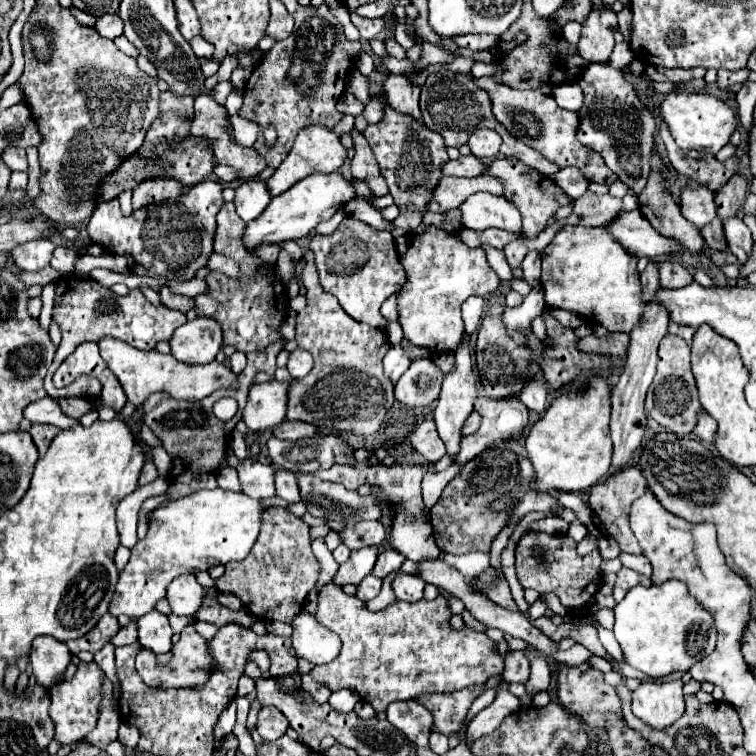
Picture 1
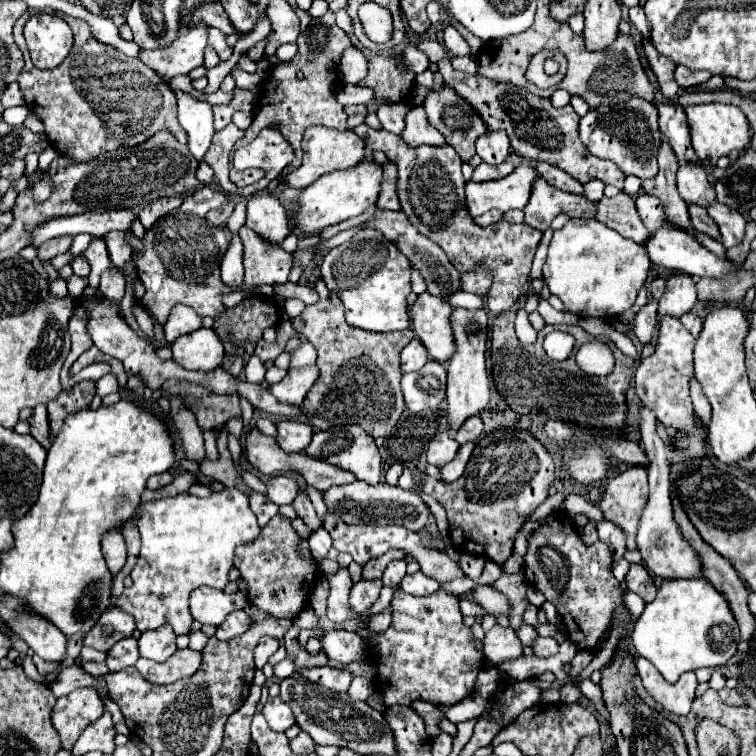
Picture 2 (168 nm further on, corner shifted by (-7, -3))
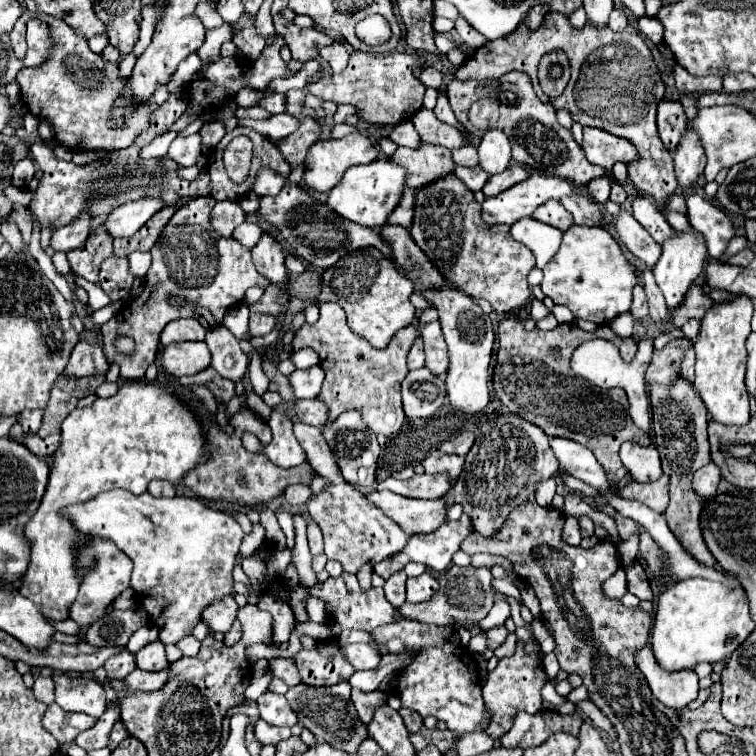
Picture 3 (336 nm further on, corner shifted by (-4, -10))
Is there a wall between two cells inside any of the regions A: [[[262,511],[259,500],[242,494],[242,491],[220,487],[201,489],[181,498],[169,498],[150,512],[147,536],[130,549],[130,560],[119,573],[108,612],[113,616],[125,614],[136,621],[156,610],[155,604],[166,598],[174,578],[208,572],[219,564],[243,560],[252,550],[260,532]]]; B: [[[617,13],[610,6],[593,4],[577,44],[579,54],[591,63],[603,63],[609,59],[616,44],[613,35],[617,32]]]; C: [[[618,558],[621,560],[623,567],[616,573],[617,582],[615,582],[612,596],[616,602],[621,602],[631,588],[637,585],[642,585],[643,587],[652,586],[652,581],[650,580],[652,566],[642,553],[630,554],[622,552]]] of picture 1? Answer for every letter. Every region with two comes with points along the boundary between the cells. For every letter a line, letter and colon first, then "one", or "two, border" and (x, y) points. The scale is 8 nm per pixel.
A: one
B: one
C: two, border (623, 567), (629, 567), (649, 577)

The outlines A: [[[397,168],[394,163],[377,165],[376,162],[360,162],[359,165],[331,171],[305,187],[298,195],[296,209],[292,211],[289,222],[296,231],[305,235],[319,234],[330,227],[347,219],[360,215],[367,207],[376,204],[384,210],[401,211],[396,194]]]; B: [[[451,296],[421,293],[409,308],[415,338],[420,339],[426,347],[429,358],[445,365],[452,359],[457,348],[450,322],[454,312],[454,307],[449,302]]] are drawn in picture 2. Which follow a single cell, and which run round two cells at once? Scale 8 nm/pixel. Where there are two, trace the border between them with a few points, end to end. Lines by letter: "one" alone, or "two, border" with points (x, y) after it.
A: two, border (379, 165), (382, 175), (375, 203)
B: one

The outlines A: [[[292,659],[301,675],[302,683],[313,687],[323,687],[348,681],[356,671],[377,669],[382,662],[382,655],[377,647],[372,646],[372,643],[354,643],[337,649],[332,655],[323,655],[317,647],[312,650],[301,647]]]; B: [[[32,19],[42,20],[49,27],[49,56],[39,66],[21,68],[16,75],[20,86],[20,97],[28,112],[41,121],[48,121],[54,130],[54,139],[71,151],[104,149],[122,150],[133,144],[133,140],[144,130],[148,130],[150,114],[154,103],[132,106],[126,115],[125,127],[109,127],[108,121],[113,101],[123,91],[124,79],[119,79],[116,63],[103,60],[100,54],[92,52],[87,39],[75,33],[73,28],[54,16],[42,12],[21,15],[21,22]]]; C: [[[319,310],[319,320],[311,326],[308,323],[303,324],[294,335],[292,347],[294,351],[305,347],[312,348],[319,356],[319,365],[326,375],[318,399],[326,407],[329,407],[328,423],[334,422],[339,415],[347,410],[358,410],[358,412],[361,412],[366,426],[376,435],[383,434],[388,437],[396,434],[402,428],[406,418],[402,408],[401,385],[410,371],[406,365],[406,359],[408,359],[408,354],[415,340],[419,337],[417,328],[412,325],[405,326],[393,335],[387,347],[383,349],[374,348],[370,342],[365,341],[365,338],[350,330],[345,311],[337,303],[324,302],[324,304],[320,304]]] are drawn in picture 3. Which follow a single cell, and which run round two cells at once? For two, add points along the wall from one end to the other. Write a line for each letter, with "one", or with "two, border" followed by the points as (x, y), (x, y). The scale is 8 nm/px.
A: two, border (341, 648), (341, 653), (345, 659), (356, 670)
B: one
C: one

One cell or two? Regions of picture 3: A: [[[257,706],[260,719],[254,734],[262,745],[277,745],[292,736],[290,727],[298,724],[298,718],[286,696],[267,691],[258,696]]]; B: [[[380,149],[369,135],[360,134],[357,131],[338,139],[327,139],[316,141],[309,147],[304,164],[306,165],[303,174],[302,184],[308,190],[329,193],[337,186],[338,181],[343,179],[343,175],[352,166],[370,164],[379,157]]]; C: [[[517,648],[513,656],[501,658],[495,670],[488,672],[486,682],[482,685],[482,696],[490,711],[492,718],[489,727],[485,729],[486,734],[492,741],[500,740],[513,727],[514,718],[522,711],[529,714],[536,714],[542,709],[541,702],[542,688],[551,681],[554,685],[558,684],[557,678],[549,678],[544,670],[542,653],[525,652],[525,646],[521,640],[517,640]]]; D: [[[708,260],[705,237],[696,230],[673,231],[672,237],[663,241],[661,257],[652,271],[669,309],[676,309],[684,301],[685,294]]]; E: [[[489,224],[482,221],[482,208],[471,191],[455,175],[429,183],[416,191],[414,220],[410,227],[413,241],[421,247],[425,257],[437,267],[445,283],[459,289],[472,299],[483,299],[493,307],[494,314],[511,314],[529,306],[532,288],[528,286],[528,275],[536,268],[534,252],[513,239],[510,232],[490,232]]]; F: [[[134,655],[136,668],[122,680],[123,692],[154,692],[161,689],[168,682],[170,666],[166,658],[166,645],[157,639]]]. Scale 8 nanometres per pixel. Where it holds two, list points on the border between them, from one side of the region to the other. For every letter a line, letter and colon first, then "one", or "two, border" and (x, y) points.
A: two, border (260, 719), (264, 719), (272, 725), (289, 727)
B: one
C: one
D: one
E: one
F: two, border (136, 668), (138, 667), (146, 671), (167, 669)

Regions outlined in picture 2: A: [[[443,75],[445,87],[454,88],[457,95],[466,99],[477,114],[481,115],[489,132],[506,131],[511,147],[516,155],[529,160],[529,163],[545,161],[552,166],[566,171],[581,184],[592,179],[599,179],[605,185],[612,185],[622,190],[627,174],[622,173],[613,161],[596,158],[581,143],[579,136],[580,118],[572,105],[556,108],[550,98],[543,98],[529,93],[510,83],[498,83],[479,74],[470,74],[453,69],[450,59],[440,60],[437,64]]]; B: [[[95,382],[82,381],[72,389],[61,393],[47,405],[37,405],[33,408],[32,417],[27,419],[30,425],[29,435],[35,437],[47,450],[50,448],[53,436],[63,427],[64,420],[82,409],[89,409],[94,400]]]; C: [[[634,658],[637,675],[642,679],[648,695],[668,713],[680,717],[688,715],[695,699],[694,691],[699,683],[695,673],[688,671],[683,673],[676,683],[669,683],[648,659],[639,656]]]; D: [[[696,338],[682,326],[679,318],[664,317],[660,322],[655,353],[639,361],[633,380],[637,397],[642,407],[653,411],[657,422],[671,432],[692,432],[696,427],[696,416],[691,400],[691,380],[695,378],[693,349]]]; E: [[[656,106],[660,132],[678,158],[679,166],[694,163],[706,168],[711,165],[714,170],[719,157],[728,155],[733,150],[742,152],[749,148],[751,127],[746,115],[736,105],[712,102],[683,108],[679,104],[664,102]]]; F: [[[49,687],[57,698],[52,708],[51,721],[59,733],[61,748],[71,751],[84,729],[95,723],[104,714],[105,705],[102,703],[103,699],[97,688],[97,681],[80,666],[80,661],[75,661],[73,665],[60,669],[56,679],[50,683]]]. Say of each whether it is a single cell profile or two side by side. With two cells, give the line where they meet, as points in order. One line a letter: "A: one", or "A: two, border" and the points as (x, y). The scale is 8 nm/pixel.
A: one
B: two, border (47, 405), (46, 412), (52, 436)
C: one
D: one
E: two, border (684, 108), (683, 112), (688, 125), (690, 144), (696, 157), (704, 165)
F: two, border (96, 688), (94, 686), (79, 686), (57, 698)

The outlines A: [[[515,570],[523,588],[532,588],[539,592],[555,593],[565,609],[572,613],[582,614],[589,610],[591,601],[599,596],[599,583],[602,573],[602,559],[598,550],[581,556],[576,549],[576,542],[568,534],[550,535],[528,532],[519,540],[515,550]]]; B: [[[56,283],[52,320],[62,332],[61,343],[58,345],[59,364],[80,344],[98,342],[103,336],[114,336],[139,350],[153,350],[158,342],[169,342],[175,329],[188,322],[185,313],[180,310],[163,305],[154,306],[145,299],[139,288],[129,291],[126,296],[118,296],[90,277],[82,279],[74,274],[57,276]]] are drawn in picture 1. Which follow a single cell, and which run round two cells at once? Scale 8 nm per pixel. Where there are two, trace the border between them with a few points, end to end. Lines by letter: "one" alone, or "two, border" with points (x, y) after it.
A: one
B: one

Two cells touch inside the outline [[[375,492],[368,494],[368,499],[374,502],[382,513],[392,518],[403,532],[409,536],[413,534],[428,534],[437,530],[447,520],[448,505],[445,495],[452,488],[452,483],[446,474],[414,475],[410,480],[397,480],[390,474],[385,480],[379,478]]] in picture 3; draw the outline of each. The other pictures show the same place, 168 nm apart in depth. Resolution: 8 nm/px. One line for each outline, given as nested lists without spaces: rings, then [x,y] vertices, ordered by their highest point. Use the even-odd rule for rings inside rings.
[[[425,473],[414,475],[407,481],[397,480],[387,474],[385,480],[381,477],[378,481],[377,491],[387,490],[402,497],[427,500],[444,498],[453,485],[446,474]]]
[[[382,490],[371,492],[368,499],[409,536],[434,532],[447,520],[445,497],[438,500],[413,499]]]

